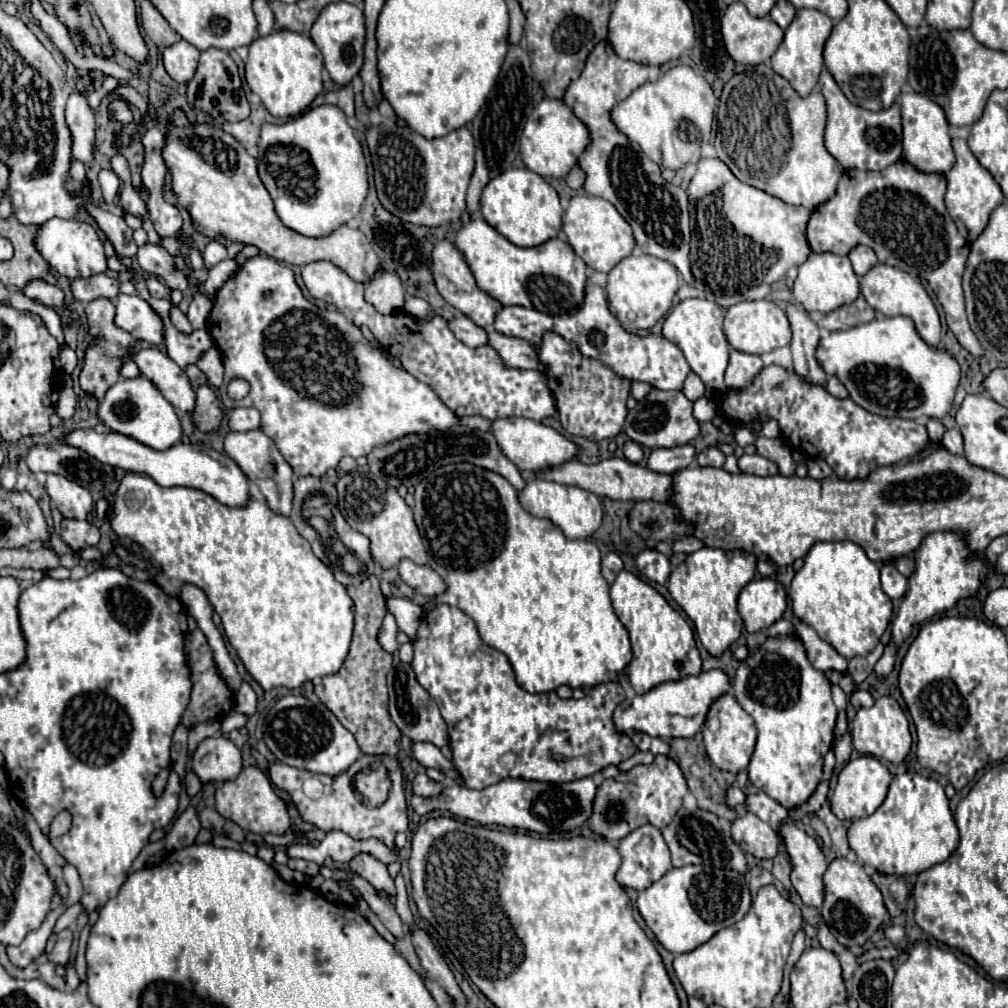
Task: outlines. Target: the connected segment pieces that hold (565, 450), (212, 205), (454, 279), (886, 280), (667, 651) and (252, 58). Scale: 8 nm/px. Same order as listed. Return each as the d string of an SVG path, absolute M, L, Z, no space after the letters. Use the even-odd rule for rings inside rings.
M501 418L493 420L491 432L505 452L505 456L519 468L519 470L545 470L551 466L557 466L565 460L571 460L577 454L577 448L573 442L569 442L565 436L561 436L557 430L535 422L527 418Z
M177 110L167 128L169 132L165 136L167 144L163 148L163 158L173 176L173 190L179 196L181 206L191 212L193 226L201 234L209 238L225 236L233 242L257 246L269 258L285 264L303 266L309 262L327 260L361 284L367 284L383 268L379 256L373 252L361 230L341 226L329 236L309 238L287 228L279 220L273 200L257 176L255 158L251 158L245 148L219 126L191 126L185 114Z
M437 242L433 248L433 280L437 286L437 292L445 298L447 304L451 304L453 308L457 308L461 314L465 314L467 318L471 318L477 326L489 326L495 320L497 310L501 310L501 302L497 302L495 298L487 296L485 292L481 292L475 284L475 278L465 262L465 258L461 256L461 252L457 252L457 248L449 242ZM491 300L491 302L489 302Z
M877 264L861 278L861 294L865 296L867 304L875 312L881 312L883 316L899 316L899 314L909 316L915 324L917 334L925 340L925 344L929 344L931 348L937 348L939 334L941 334L937 308L935 308L933 300L929 298L929 294L925 292L925 288L921 286L921 282L917 282L911 274L907 274L899 268L893 268L889 264Z
M621 570L611 586L611 602L617 618L627 628L633 646L633 660L627 668L627 678L637 694L645 694L661 682L701 672L701 656L691 626L653 586L635 574Z
M275 30L269 36L263 38L255 38L249 46L249 58L245 64L245 80L251 88L251 92L255 92L263 106L277 118L289 118L295 116L299 112L303 112L313 98L321 92L323 88L323 80L321 80L321 72L323 72L323 56L319 52L319 48L313 44L313 40L309 36L303 36L299 32L291 32L291 30Z

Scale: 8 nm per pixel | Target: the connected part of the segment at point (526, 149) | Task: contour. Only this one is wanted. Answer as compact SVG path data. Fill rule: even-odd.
M543 98L529 116L521 136L521 158L525 166L545 178L563 178L575 164L585 146L589 144L587 128L575 118L569 106L561 100Z

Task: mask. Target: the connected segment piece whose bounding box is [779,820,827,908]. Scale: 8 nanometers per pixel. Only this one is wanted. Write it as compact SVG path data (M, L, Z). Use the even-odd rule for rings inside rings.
M787 820L779 826L779 832L785 842L785 850L793 864L791 882L803 904L821 908L823 904L823 874L827 870L825 856L813 836L797 828L793 820Z

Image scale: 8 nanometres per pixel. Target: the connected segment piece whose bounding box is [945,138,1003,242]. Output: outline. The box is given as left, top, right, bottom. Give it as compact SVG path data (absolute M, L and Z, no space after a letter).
M953 138L953 150L957 156L955 166L947 172L947 194L945 194L945 204L947 204L947 212L949 216L957 222L961 234L973 242L987 226L991 212L995 210L995 206L999 206L1003 202L1003 192L999 188L999 184L993 180L993 176L977 162L977 158L973 156L973 152L969 150L967 142L961 138Z

